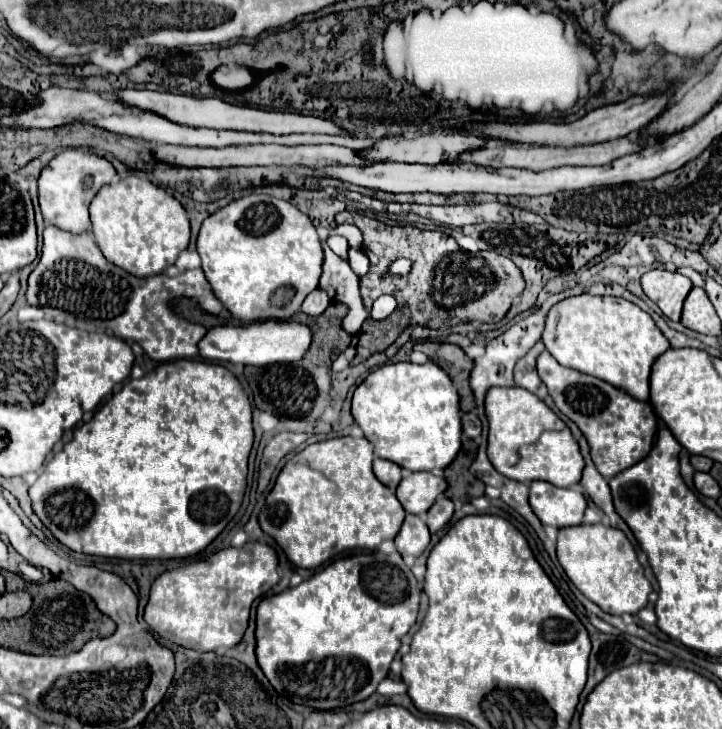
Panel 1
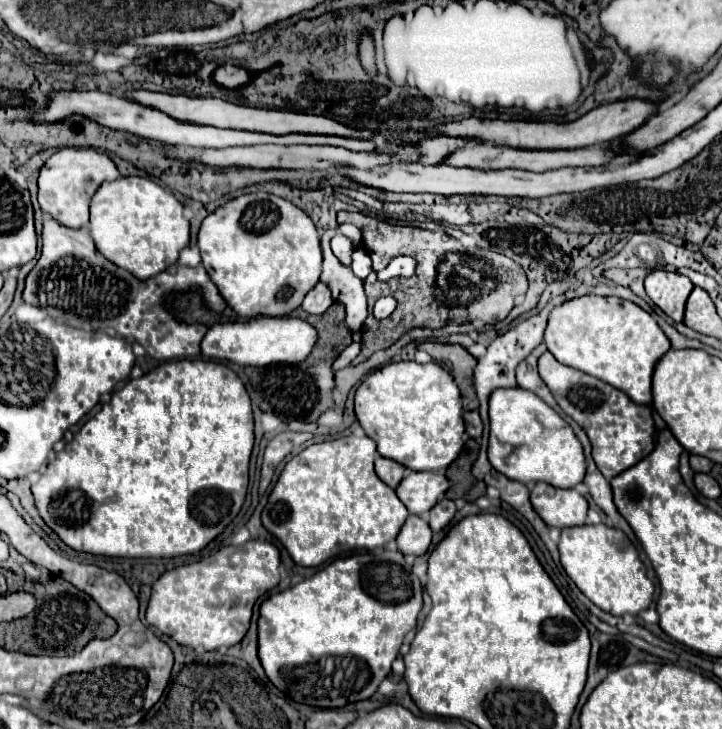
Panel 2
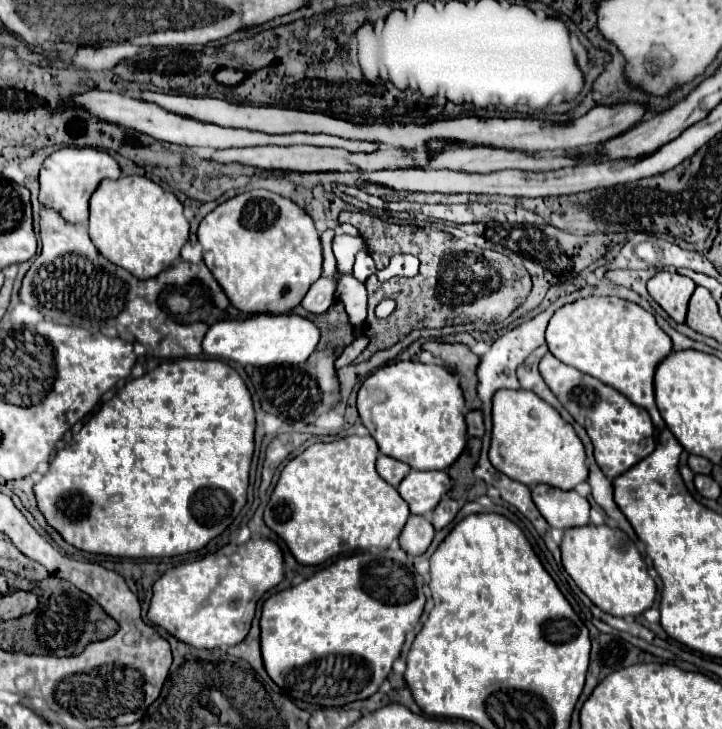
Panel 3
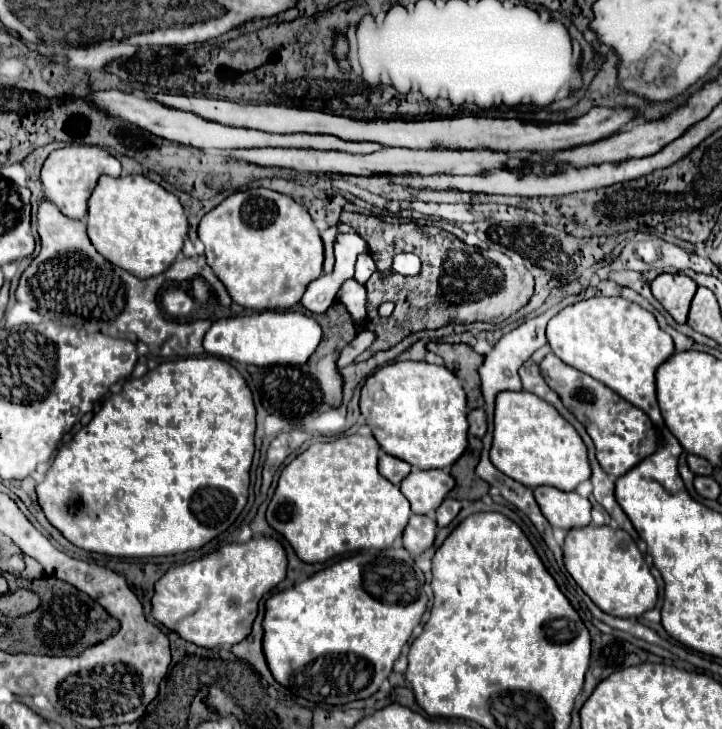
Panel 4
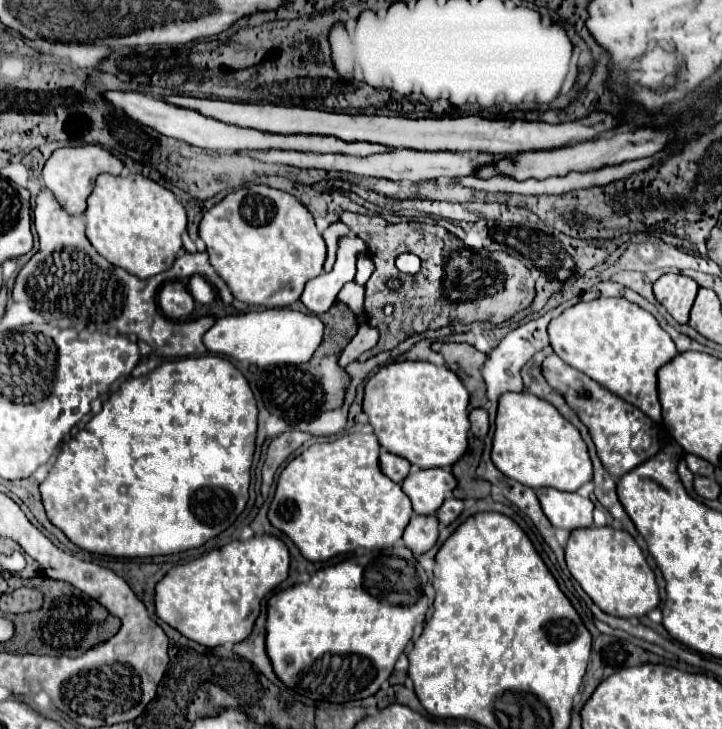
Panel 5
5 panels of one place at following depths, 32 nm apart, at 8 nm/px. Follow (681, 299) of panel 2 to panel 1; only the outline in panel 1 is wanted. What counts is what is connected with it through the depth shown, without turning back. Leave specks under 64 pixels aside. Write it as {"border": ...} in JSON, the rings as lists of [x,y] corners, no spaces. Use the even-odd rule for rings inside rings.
{"border":[[[650,270],[642,276],[642,288],[646,296],[674,322],[682,316],[682,304],[692,290],[692,282],[678,274],[668,270]]]}

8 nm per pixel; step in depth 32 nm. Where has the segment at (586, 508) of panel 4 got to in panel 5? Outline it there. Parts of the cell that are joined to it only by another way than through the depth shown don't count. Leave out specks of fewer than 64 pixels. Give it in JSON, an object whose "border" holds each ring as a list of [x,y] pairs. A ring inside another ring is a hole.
{"border":[[[540,488],[536,490],[536,494],[540,496],[542,510],[554,528],[576,530],[594,524],[594,504],[590,502],[590,498],[582,498],[576,492],[562,492],[552,488]]]}

